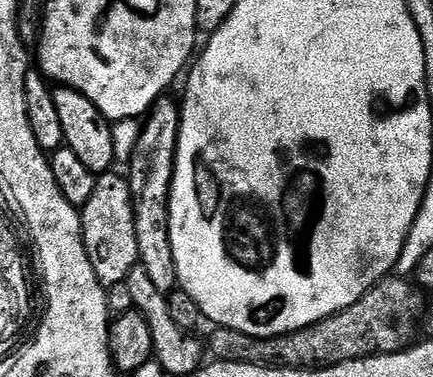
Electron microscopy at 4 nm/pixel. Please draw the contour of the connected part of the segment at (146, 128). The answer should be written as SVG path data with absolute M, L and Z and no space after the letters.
M167 95L160 97L146 114L142 122L143 130L137 139L137 147L129 162L131 173L126 174L133 203L133 227L137 227L138 265L145 267L157 291L166 294L172 293L179 285L169 231L169 203L175 174L175 152L179 142L181 105L178 100L170 101L169 98Z

